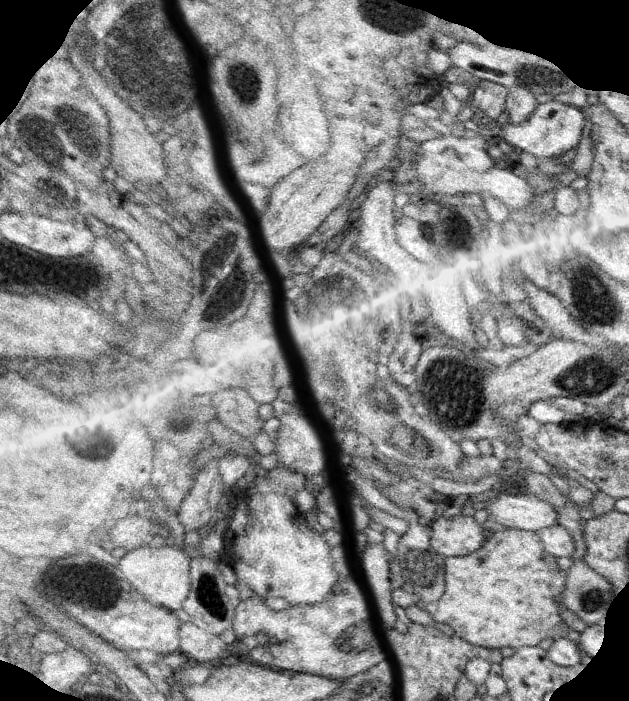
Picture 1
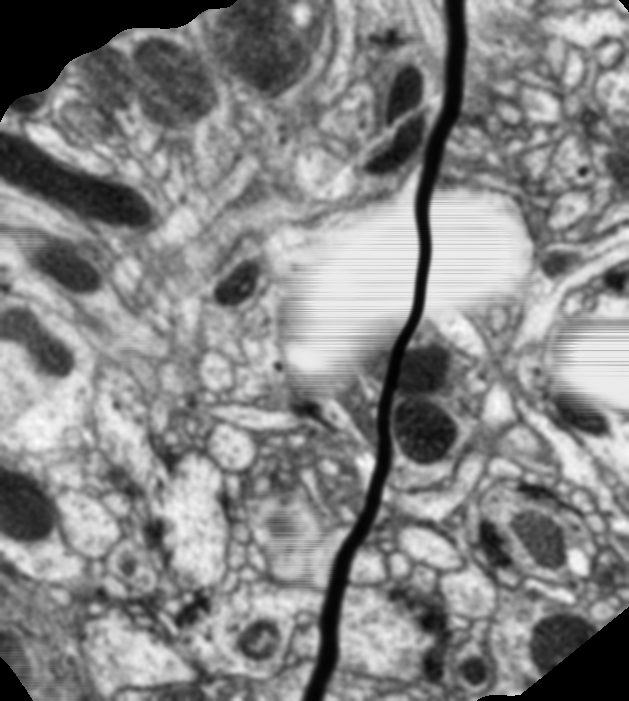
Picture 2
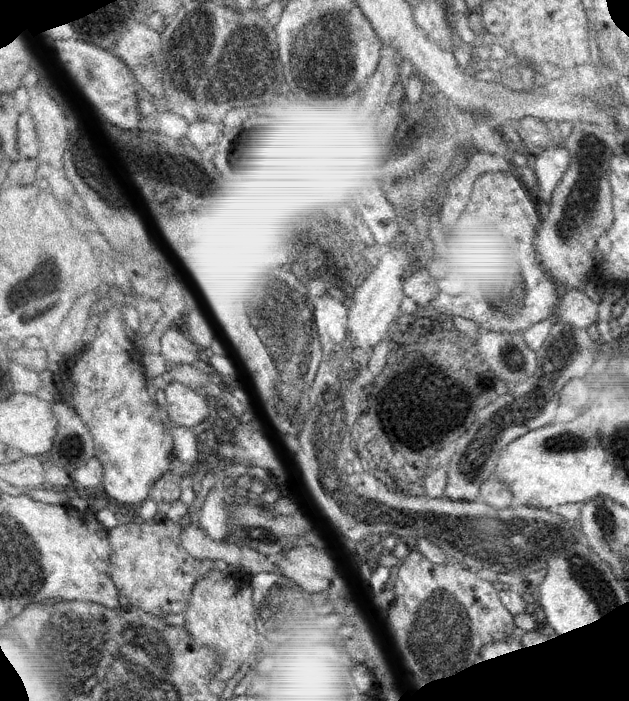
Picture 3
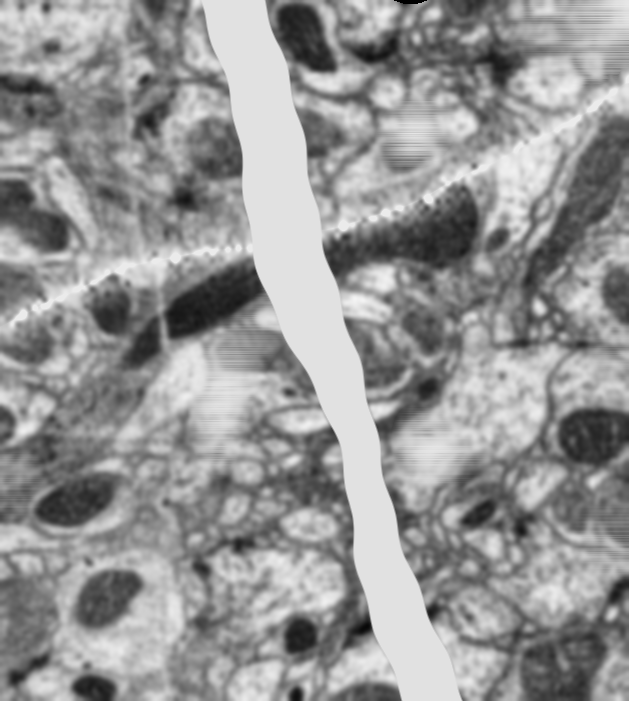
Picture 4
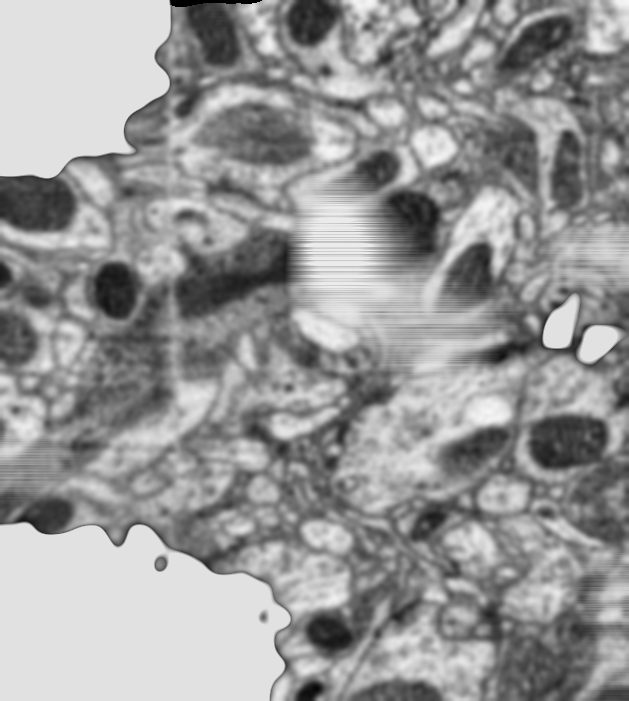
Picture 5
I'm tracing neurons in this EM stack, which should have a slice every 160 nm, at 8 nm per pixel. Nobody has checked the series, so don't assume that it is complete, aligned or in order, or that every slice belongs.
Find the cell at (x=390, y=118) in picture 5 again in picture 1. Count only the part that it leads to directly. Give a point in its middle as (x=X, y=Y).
(x=521, y=105)

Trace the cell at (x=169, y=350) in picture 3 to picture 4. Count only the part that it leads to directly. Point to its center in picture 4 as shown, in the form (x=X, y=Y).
(x=236, y=507)

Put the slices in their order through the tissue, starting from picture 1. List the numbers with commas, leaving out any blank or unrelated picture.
1, 2, 3, 4, 5

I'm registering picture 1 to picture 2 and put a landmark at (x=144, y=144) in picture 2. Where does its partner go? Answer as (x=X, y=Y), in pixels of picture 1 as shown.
(x=96, y=206)

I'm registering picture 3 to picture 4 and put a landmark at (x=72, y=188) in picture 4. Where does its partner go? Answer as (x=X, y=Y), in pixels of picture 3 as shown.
(x=382, y=95)

